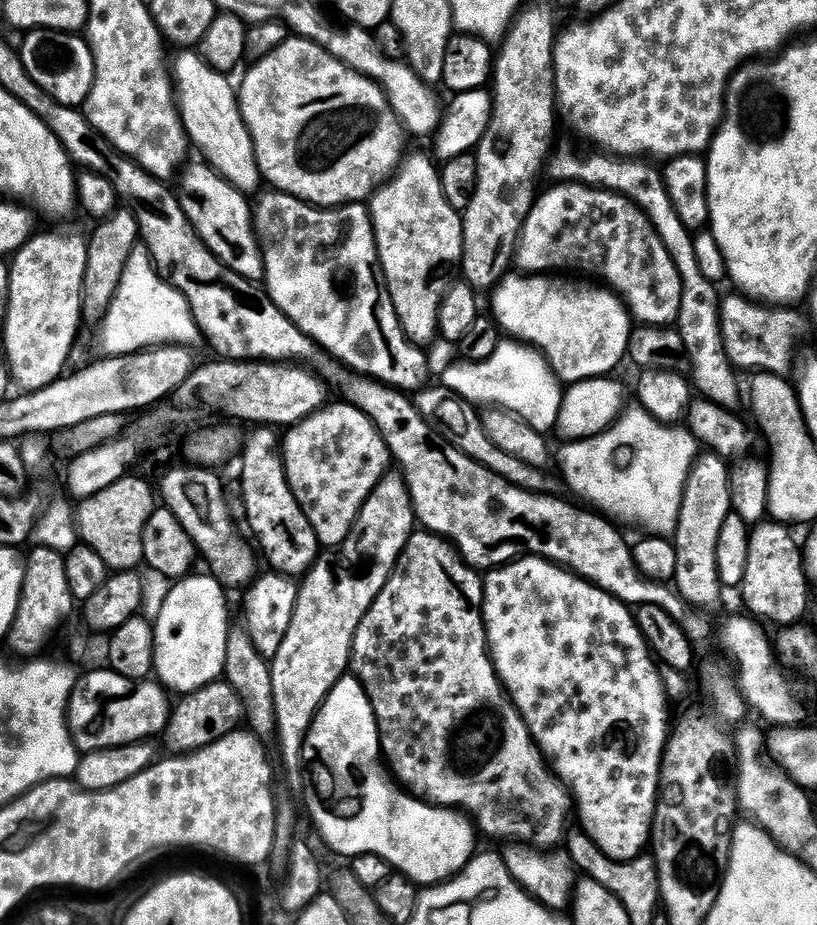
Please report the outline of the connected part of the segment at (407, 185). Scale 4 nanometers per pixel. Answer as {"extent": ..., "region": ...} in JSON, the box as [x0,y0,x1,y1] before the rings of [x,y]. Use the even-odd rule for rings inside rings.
{"extent":[370,152,464,346],"region":[[[420,152],[413,156],[405,155],[391,179],[379,185],[370,197],[370,215],[376,235],[376,252],[380,256],[380,271],[388,284],[388,293],[404,334],[417,346],[428,346],[432,339],[437,339],[440,303],[450,283],[448,275],[452,267],[455,264],[457,267],[464,258],[464,222],[461,213],[446,202],[446,194],[442,194],[440,168],[437,161],[429,156],[423,156]]]}

